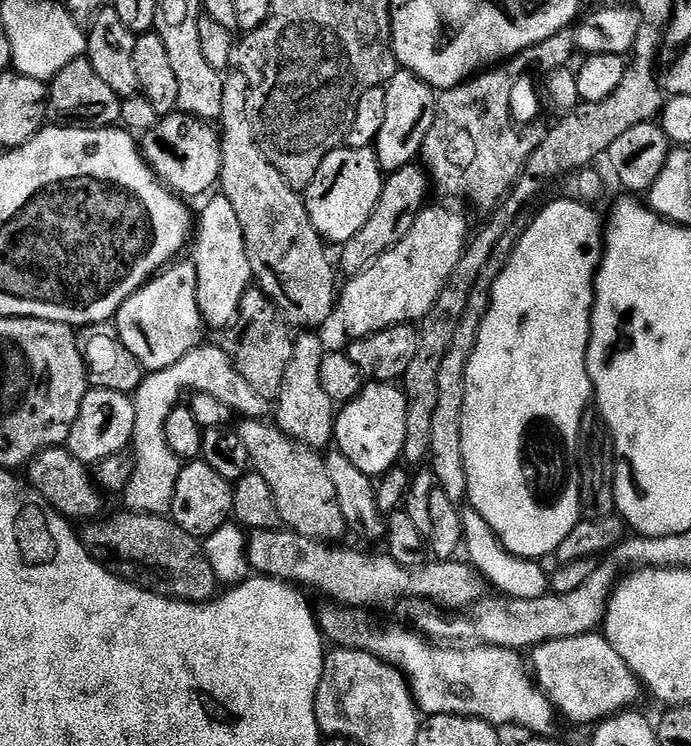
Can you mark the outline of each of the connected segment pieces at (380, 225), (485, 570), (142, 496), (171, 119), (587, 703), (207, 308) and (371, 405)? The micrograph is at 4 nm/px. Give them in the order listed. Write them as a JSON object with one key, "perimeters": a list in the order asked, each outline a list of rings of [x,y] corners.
{"perimeters":[[[[416,162],[402,166],[384,176],[382,194],[370,218],[366,218],[366,226],[362,226],[362,230],[358,230],[354,238],[339,245],[338,268],[341,273],[345,272],[343,274],[345,277],[351,278],[362,274],[362,270],[370,267],[383,252],[389,252],[399,242],[404,229],[409,228],[416,221],[416,215],[425,207],[424,199],[428,196],[428,184],[430,185],[430,177],[427,171]]],[[[468,506],[461,511],[462,530],[464,542],[462,552],[467,563],[471,564],[489,585],[497,588],[501,597],[509,600],[529,600],[530,598],[542,598],[549,595],[550,576],[539,568],[537,561],[532,558],[515,556],[509,548],[505,548],[500,537],[490,530],[490,526],[476,512],[476,509]]],[[[201,343],[199,348],[190,350],[186,358],[178,358],[178,362],[174,362],[174,366],[166,370],[147,373],[134,393],[136,417],[130,445],[134,470],[122,494],[122,500],[128,503],[127,507],[133,512],[162,516],[172,511],[174,486],[178,482],[182,461],[164,445],[164,423],[173,408],[183,401],[180,399],[183,398],[184,392],[185,396],[193,392],[210,394],[244,418],[260,418],[265,415],[265,397],[260,396],[258,390],[254,390],[254,386],[250,386],[250,382],[246,382],[246,378],[238,374],[238,370],[234,370],[223,347],[216,345],[215,348],[208,343]]],[[[173,114],[159,117],[155,126],[139,137],[138,147],[156,179],[177,197],[204,198],[219,185],[222,150],[217,129],[206,126],[205,121],[195,116]]],[[[599,631],[591,632],[578,638],[564,638],[551,640],[545,644],[539,644],[531,649],[532,664],[530,660],[530,672],[534,677],[536,687],[547,696],[553,709],[561,717],[564,716],[572,724],[589,724],[595,726],[601,720],[607,720],[633,707],[632,703],[642,696],[642,685],[632,671],[622,662],[620,655],[612,649],[610,642]]],[[[212,194],[203,201],[204,209],[200,216],[194,220],[194,244],[196,240],[196,297],[198,298],[198,310],[202,314],[205,325],[209,329],[227,329],[236,320],[236,315],[242,302],[242,294],[253,283],[250,270],[250,258],[246,258],[246,242],[242,238],[242,222],[238,222],[238,214],[234,214],[234,206],[222,194]]],[[[368,382],[349,404],[339,409],[334,429],[335,447],[362,474],[373,478],[387,475],[404,455],[408,398],[395,383]]]]}

